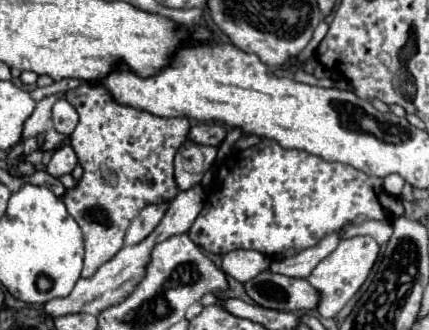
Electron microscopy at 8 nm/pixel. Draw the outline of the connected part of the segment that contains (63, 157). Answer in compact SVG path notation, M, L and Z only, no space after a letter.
M61 144L61 146L53 152L53 156L51 156L51 160L49 160L49 164L47 164L47 172L49 172L51 176L59 178L59 176L63 176L63 174L71 174L71 170L75 168L75 164L77 164L77 156L75 156L73 148L71 148L69 144Z

